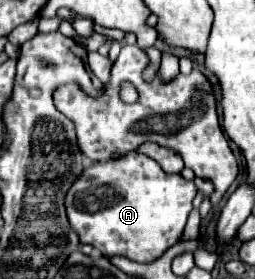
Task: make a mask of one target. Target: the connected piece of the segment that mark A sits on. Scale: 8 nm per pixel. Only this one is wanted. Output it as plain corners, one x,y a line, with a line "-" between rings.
130,150
130,152
122,154
122,158
118,158
118,162
114,162
114,160
106,160
106,162
102,162
102,164
96,164
96,162
94,162
92,166
84,168
82,176
78,176
76,182
74,182
74,186
70,186
70,190
66,192
66,204
64,204
64,206
66,206
66,216
68,216
68,220
70,220
70,226
72,226
72,230
78,234
78,238
80,238
82,244
90,244
90,246
98,248
98,250
102,252
102,256
106,256
108,260
110,260
112,256
124,256
124,258
134,260
134,262
152,262
152,260
160,258
170,246
174,246
174,244
182,238
182,230
184,230
184,226
186,226
188,212
192,210
192,200
194,200
196,192
198,192
198,190
196,190
194,182
184,180
180,174
166,174
166,172
158,166
158,162
154,162
152,158
146,158
144,154
138,154
136,150

